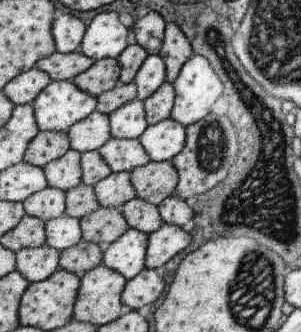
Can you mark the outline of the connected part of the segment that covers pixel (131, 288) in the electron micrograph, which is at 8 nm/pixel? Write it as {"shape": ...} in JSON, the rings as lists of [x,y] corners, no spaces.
{"shape":[[[144,266],[130,280],[126,280],[120,301],[124,310],[136,311],[141,306],[151,306],[161,292],[163,292],[163,279],[154,269],[147,269]]]}

